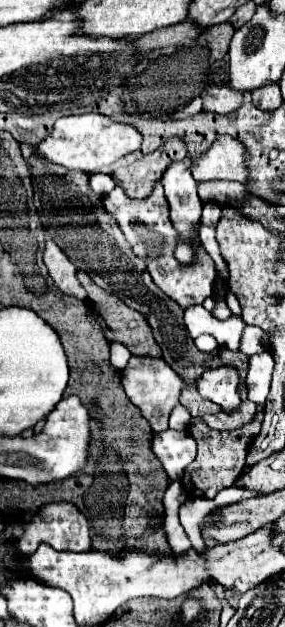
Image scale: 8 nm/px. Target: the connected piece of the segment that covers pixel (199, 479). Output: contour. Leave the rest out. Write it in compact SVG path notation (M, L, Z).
M258 408L258 414L252 422L248 422L246 426L238 428L238 430L228 430L228 432L218 432L212 430L210 426L206 426L202 420L194 420L188 424L188 432L194 436L194 440L198 442L198 452L200 452L200 460L196 460L194 464L190 464L184 470L184 484L186 488L190 488L190 484L202 486L202 490L194 492L196 496L202 498L214 498L220 490L224 490L226 486L230 486L234 482L234 478L238 476L238 472L244 470L244 460L246 460L246 450L248 450L248 442L252 436L256 436L260 432L260 424L262 424L262 412Z

